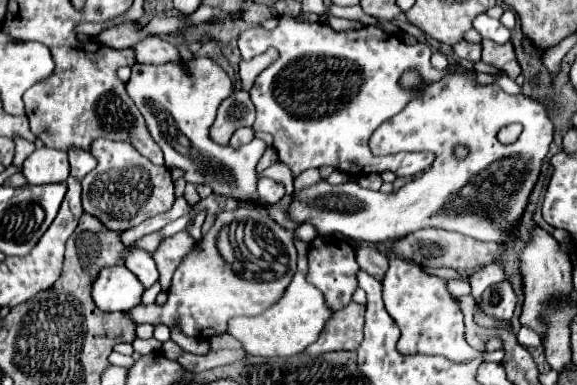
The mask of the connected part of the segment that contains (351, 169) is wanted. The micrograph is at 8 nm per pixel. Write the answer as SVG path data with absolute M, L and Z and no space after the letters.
M279 16L279 24L275 30L263 30L263 28L249 28L239 36L239 50L243 60L251 60L257 54L263 54L269 46L275 46L279 50L279 60L273 62L269 68L265 68L253 88L251 88L251 100L257 108L257 120L253 124L255 132L269 132L273 134L273 148L279 156L279 162L285 164L293 176L299 176L307 168L319 168L319 166L331 166L339 172L345 172L353 178L367 172L385 172L391 170L397 176L409 178L425 172L433 160L435 154L431 152L401 152L399 156L373 156L369 150L369 138L377 130L381 122L387 122L395 114L399 114L405 104L409 102L411 92L401 90L399 78L403 70L417 68L421 70L425 80L439 80L449 72L457 74L469 74L467 68L461 64L449 64L445 70L435 70L429 62L431 48L425 42L419 42L415 46L403 44L397 36L385 34L383 30L375 26L365 26L361 30L333 30L331 26L323 22L297 22L291 16Z

